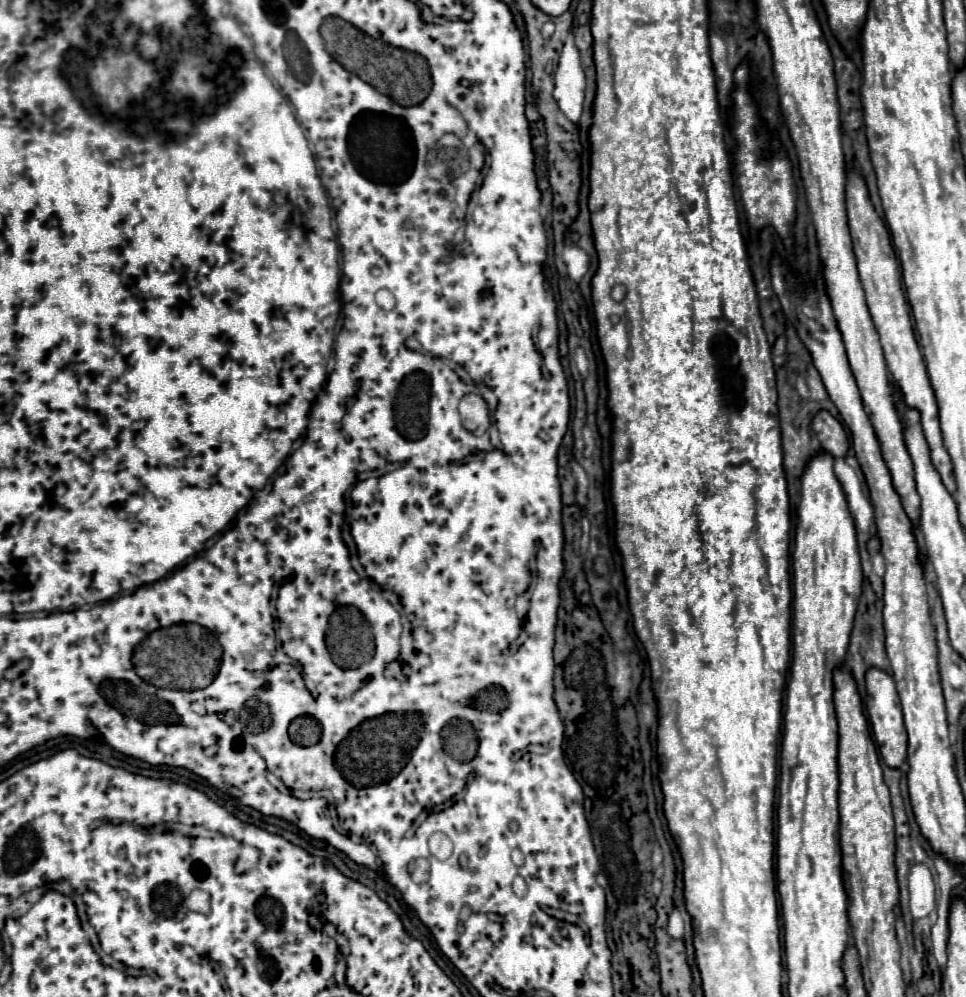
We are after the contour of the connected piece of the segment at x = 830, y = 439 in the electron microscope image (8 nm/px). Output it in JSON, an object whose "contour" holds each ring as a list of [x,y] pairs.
{"contour":[[[819,411],[813,417],[811,431],[817,435],[823,451],[827,451],[833,457],[845,457],[849,449],[849,437],[841,423],[829,411]]]}

